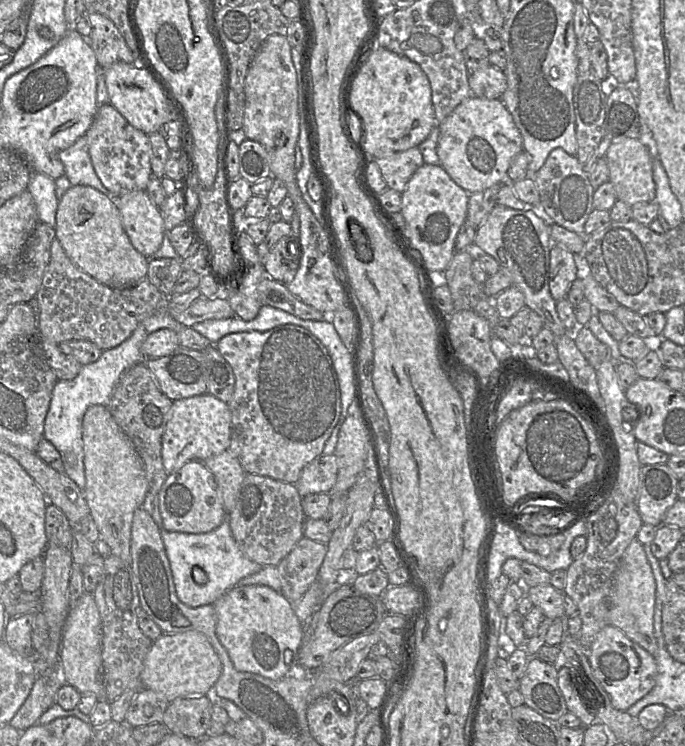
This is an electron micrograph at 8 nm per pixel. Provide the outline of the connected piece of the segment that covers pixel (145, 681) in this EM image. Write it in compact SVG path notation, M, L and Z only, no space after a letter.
M190 630L175 634L163 633L152 641L139 680L144 689L161 694L170 703L178 697L205 695L214 686L221 671L221 662L206 636Z

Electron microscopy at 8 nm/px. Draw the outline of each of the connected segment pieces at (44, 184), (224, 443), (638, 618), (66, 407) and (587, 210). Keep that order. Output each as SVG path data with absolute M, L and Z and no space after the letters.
M33 172L26 190L32 195L38 220L54 228L58 207L55 181L43 173Z
M209 393L173 401L162 436L162 462L168 474L189 461L206 459L228 451L231 438L231 412L228 404Z
M637 538L624 551L614 574L614 584L609 597L608 624L619 628L630 640L638 644L652 656L658 651L654 634L654 610L656 583L652 568Z
M156 312L140 322L131 336L120 345L102 351L94 363L81 366L78 376L73 380L57 380L51 396L49 409L44 422L44 438L52 443L62 456L63 462L67 453L76 456L76 469L84 466L84 442L82 437L82 421L90 406L107 406L112 392L121 374L128 368L145 363L146 357L141 346L149 334L167 328L175 332L181 331L185 325L171 317L168 312Z
M562 148L553 149L533 181L539 193L540 204L554 223L578 234L584 234L584 225L593 211L593 193L588 175L583 171L577 157Z

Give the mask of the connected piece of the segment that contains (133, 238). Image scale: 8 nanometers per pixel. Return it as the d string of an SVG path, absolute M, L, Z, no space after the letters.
M133 190L113 198L132 246L145 257L152 258L165 234L159 208L144 190Z

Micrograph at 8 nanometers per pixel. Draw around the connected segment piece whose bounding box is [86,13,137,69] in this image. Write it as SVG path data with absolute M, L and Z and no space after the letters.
M99 13L86 15L91 25L91 33L86 39L102 69L116 62L137 64L134 52L127 46L125 39L108 17Z

